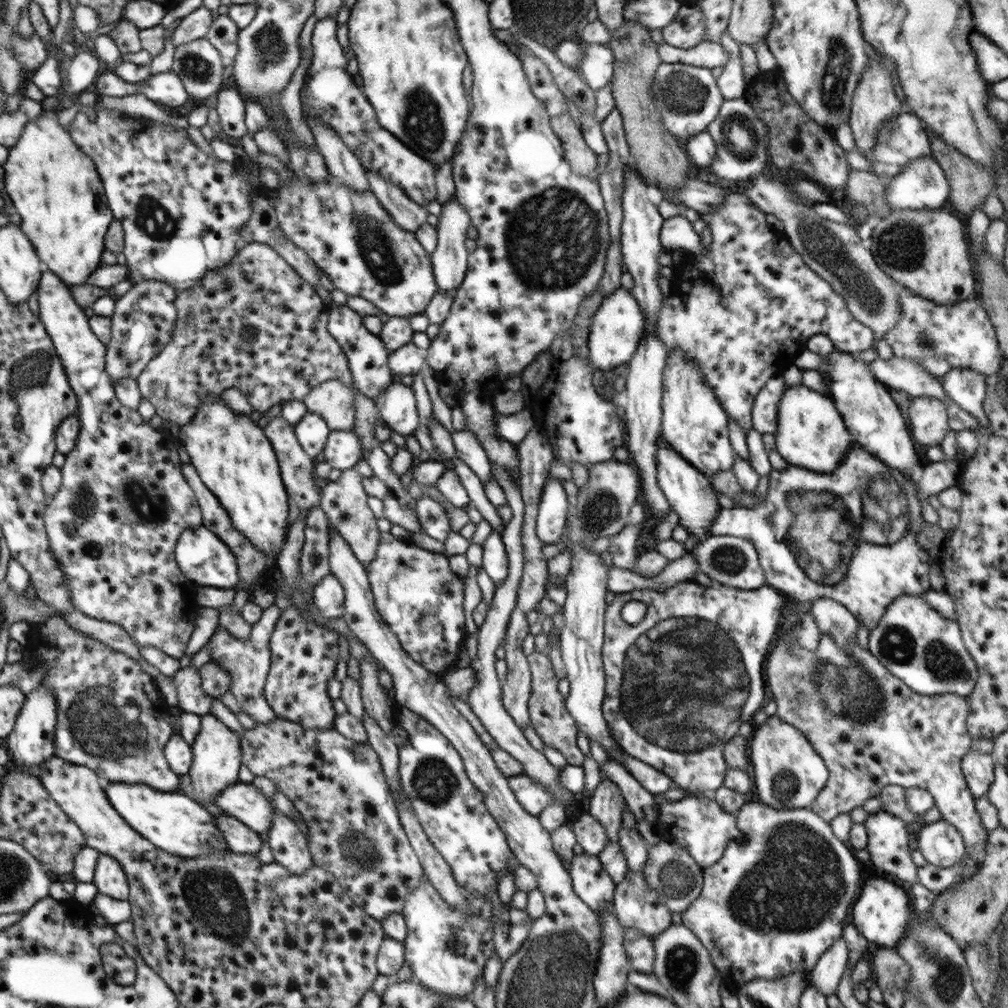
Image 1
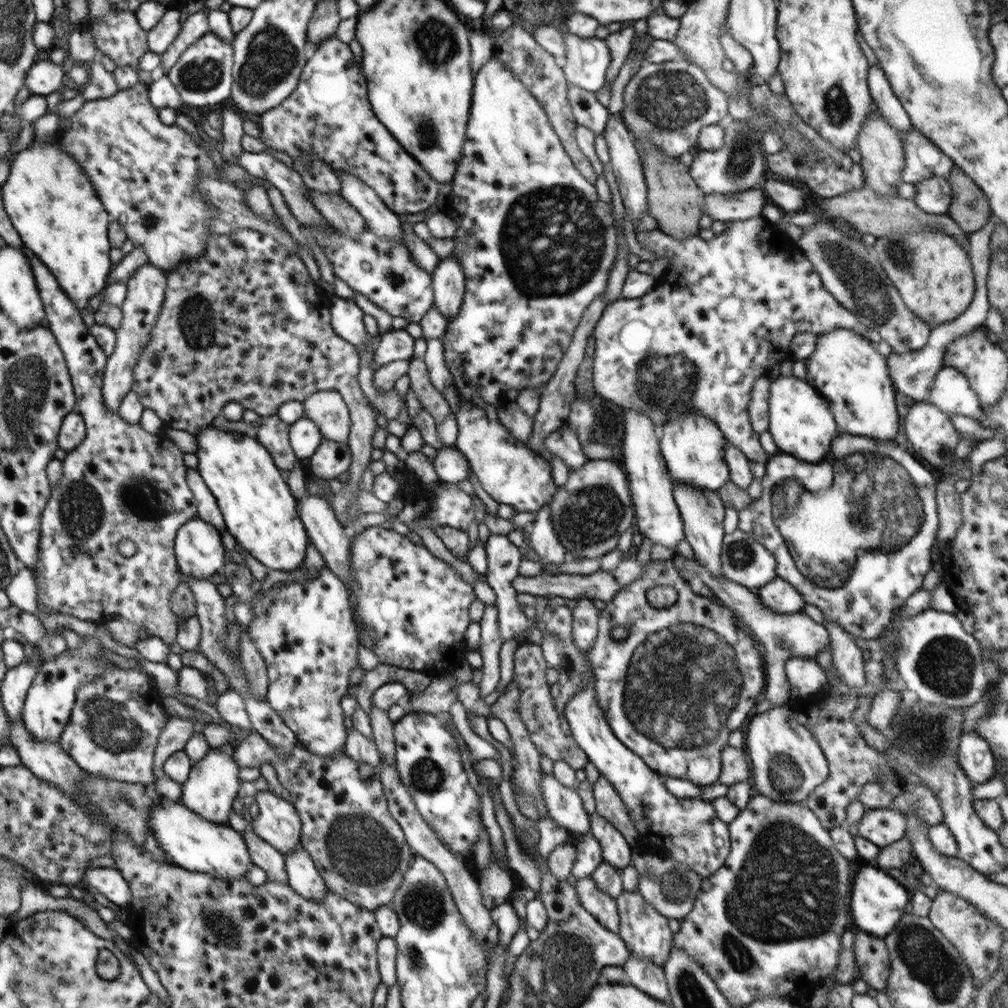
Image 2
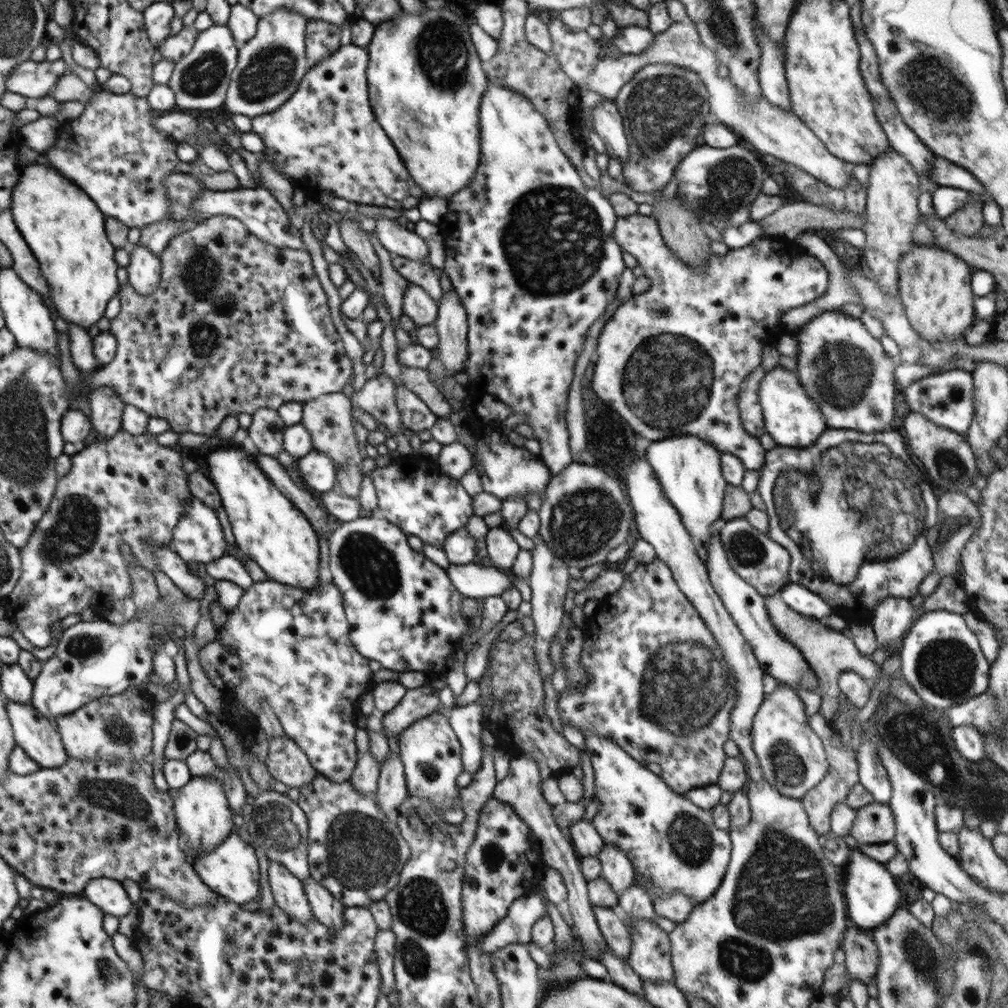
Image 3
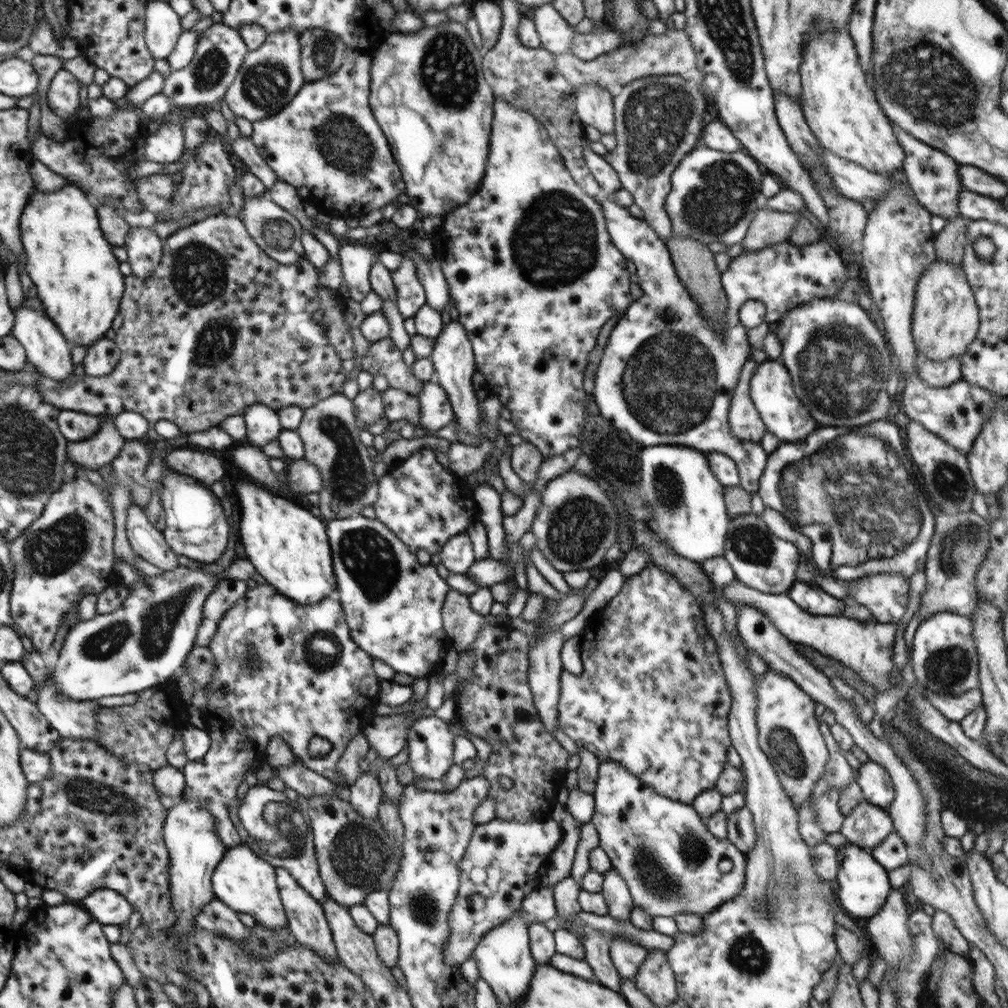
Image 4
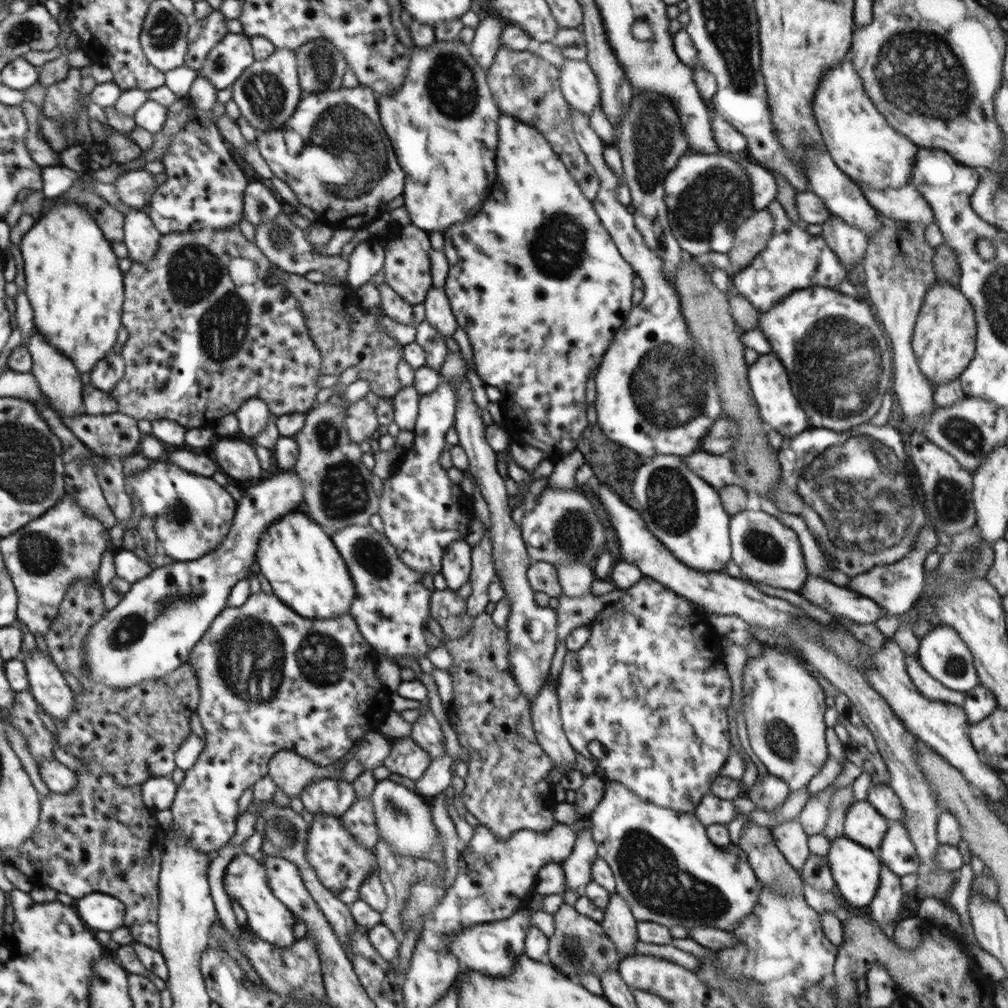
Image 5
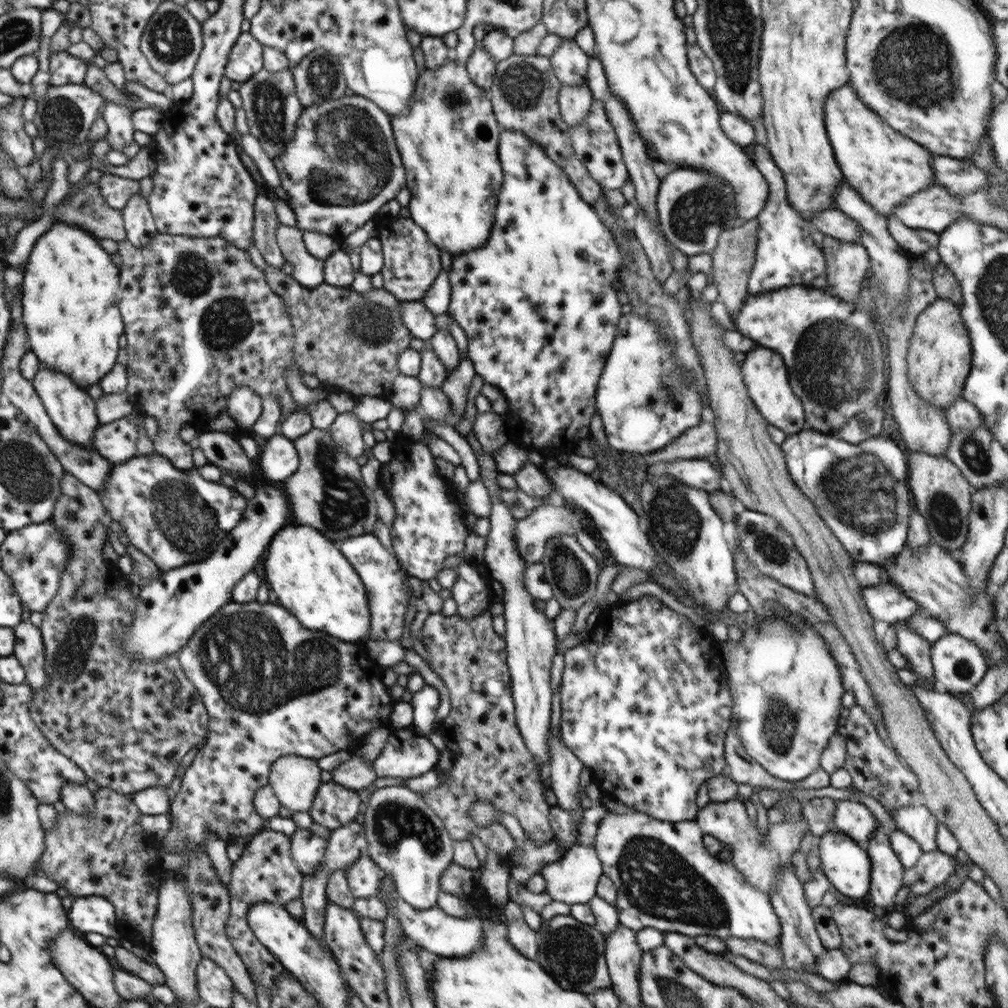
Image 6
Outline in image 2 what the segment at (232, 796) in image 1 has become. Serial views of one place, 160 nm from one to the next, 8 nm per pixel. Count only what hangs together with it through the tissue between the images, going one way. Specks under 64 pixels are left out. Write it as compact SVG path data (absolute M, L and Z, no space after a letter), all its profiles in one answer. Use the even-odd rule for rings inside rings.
M273 790L256 793L252 828L262 840L283 854L300 845L301 818L293 803Z

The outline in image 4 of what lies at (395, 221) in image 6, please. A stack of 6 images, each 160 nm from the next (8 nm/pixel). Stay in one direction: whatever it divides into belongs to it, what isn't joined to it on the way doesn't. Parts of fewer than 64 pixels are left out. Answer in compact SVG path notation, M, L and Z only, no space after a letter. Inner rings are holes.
M401 255L400 266L391 273L399 313L405 319L413 317L426 303L425 290L418 278L416 263L406 255Z

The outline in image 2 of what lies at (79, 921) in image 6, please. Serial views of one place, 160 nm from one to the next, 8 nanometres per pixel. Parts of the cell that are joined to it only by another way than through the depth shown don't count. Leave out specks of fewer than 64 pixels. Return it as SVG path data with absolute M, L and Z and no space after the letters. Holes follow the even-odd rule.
M96 867L86 873L86 882L96 892L106 896L110 902L118 906L130 905L133 891L129 882L117 868Z

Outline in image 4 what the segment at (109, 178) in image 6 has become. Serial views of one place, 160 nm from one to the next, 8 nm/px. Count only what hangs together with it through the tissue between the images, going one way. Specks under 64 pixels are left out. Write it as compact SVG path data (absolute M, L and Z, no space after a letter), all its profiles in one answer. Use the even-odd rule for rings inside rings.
M170 173L152 174L135 179L137 197L148 212L163 213L167 211L174 189L178 184L170 179Z

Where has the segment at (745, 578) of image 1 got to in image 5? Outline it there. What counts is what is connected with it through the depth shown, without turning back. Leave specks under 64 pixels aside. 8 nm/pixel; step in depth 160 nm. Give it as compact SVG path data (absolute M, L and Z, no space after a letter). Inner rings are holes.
M745 510L732 515L729 521L729 539L731 542L731 559L741 568L742 576L746 575L748 580L752 582L763 582L773 588L798 593L798 591L802 591L806 578L811 576L796 532L762 510L758 510L758 512Z

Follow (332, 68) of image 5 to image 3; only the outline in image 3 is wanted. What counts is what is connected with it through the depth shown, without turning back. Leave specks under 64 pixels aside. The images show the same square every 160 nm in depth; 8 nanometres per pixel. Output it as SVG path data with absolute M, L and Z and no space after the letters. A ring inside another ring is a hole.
M308 20L306 28L306 56L308 64L314 66L340 49L341 28L325 20Z

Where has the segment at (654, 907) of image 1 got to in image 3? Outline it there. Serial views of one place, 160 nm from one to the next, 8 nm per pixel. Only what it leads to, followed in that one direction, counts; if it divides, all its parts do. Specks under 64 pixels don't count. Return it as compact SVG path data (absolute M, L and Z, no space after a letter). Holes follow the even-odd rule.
M632 918L630 938L632 938L632 951L627 962L634 973L643 981L673 982L675 975L672 969L671 947L669 934L664 932L655 922L642 921Z

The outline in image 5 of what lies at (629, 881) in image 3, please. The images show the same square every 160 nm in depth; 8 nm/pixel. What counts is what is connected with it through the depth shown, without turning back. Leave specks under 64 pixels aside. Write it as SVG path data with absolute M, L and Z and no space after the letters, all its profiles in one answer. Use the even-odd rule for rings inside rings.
M614 893L609 897L609 903L603 909L605 917L601 926L608 939L614 943L616 953L622 959L635 955L634 947L639 940L637 934L637 921L633 917L630 907L618 894Z

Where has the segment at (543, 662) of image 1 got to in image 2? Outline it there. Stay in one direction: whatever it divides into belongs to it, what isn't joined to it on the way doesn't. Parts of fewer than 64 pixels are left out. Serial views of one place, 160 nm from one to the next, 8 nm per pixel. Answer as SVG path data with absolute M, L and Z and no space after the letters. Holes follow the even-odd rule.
M521 641L514 652L513 661L513 680L517 682L518 688L521 690L520 704L517 708L521 721L526 725L531 741L535 744L538 752L548 756L553 762L563 760L574 770L584 768L589 758L572 737L567 719L555 709L555 700L550 695L550 686L546 683L545 674L549 666L544 658L541 645Z

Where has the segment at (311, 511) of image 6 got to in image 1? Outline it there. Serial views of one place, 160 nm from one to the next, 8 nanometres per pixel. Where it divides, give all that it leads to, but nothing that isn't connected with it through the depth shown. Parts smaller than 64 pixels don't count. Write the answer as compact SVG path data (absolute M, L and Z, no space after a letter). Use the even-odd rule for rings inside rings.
M329 380L315 386L302 402L308 413L320 415L331 431L353 430L355 402L353 392L339 380Z

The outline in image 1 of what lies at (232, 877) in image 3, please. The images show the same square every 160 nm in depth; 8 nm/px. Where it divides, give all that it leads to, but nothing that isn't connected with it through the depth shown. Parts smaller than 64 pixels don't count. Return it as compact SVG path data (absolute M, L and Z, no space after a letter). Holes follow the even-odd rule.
M114 781L105 793L134 830L168 854L190 859L230 851L215 816L197 803L189 792L159 791L147 784Z

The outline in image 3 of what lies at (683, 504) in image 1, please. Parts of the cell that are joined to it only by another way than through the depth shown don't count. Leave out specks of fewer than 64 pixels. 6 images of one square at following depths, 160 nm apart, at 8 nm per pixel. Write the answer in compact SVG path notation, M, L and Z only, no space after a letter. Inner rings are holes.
M722 518L718 519L712 525L712 537L704 544L708 552L708 563L705 565L709 572L712 588L734 619L736 626L740 629L742 636L744 636L748 646L750 646L757 661L762 666L763 672L767 672L775 679L778 678L778 680L793 688L816 691L818 679L810 663L804 658L801 650L796 645L793 645L782 633L779 633L776 627L773 627L773 622L770 620L764 603L764 597L750 584L741 580L738 573L730 566L720 538L720 531L725 523Z

